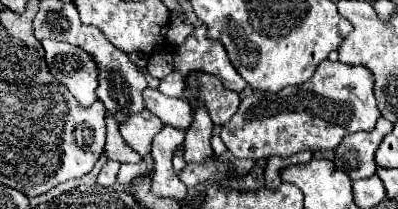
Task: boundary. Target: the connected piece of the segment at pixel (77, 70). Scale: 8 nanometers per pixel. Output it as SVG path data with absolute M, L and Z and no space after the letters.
M46 40L42 46L46 52L44 58L54 78L66 84L82 106L94 104L98 100L98 64L94 58L86 50L58 40Z

